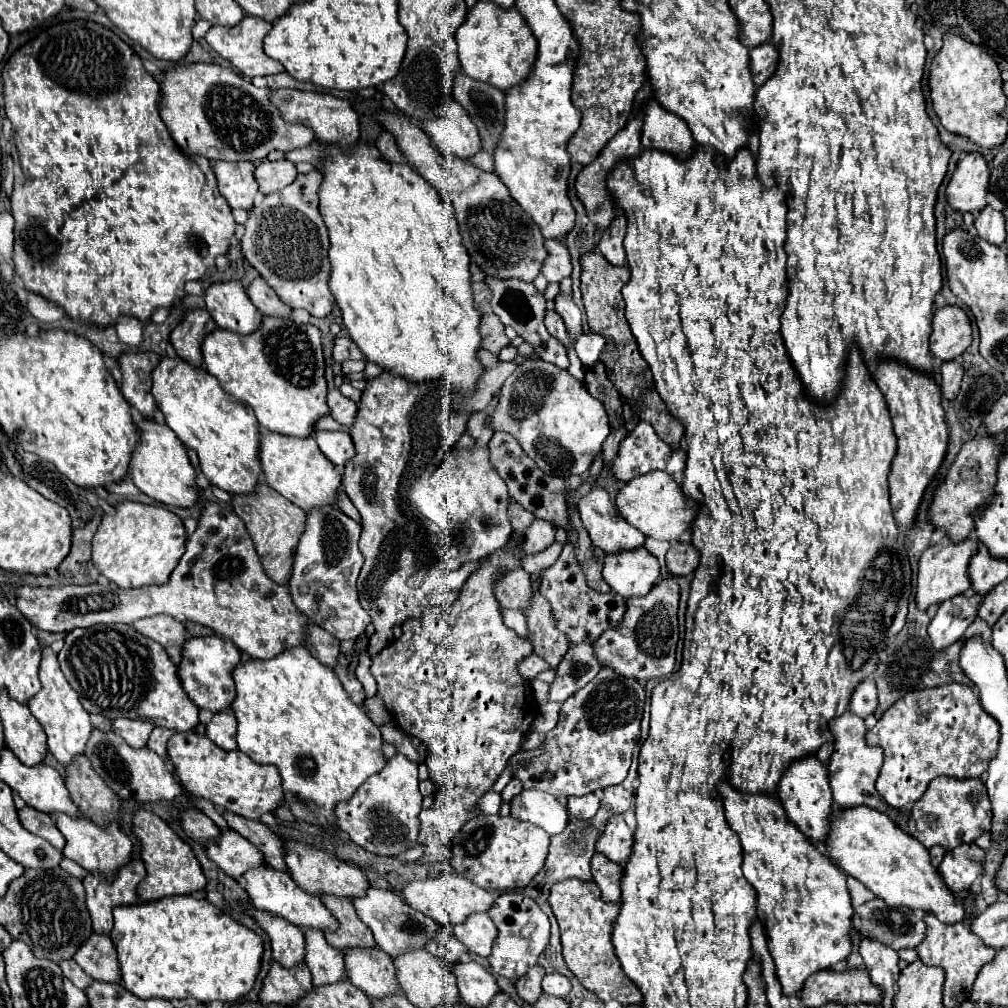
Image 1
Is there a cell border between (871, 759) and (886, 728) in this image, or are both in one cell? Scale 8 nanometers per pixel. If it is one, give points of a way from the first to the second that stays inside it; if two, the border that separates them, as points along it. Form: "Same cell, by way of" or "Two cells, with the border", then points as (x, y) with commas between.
Two cells, with the border (867, 730), (865, 735), (866, 744), (871, 747), (877, 746), (884, 753), (884, 763), (875, 783), (879, 797), (882, 798)

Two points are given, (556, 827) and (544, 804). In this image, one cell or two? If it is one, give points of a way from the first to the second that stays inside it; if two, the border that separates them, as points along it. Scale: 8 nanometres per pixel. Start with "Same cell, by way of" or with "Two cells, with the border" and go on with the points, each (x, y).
Same cell, by way of (552, 816)

